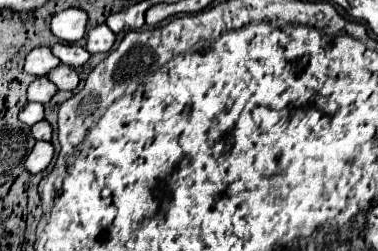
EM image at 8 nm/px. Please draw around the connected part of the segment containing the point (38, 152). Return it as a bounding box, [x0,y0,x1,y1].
[25,142,55,174]

